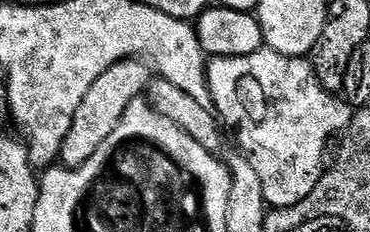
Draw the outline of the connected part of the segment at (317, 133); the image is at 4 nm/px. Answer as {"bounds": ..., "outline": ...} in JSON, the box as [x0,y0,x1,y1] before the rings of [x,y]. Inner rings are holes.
{"bounds":[206,47,351,209],"outline":[[[265,47],[252,55],[215,57],[207,64],[206,74],[214,100],[213,110],[225,124],[227,121],[234,125],[238,132],[239,147],[247,153],[243,154],[248,158],[256,175],[260,175],[260,187],[264,187],[267,206],[270,209],[283,209],[308,199],[308,195],[312,195],[316,183],[320,183],[328,168],[326,148],[329,147],[330,140],[332,145],[335,138],[345,134],[350,128],[351,106],[341,96],[329,93],[322,86],[306,57],[280,55]]]}

